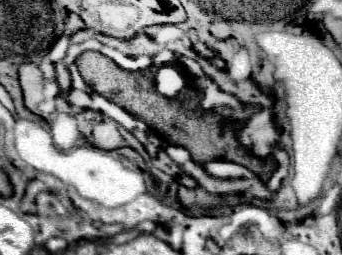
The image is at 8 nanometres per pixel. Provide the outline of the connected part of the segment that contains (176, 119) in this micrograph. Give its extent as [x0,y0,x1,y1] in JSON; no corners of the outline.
[77,52,277,182]

